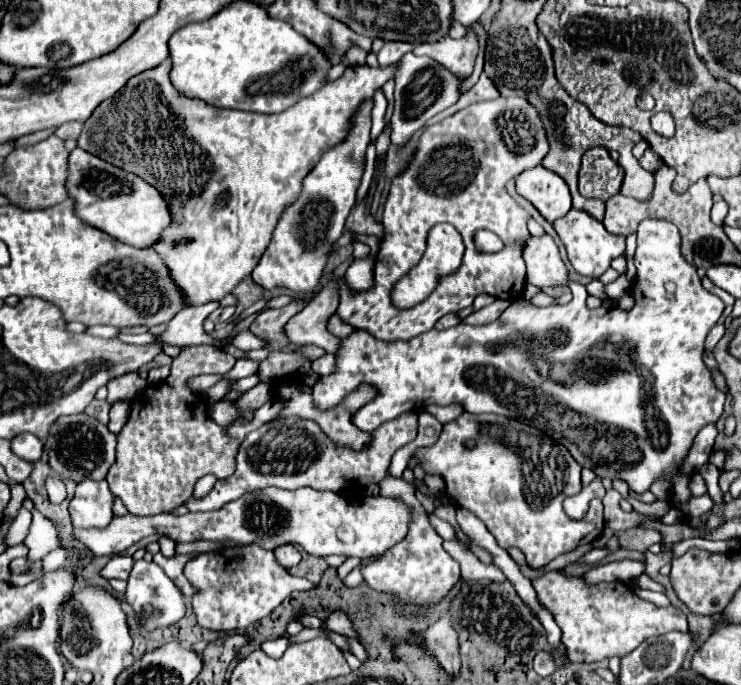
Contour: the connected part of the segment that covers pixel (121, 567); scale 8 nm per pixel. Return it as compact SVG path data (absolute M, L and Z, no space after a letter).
M118 555L118 557L114 557L102 571L100 571L100 575L104 577L104 579L128 579L128 575L130 575L130 571L132 571L132 565L134 565L134 561L132 561L132 557L128 557L128 555Z

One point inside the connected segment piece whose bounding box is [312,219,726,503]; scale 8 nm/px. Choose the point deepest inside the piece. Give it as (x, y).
(529, 365)

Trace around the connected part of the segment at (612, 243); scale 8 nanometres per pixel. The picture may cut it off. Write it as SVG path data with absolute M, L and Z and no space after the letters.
M570 209L564 217L554 221L554 229L560 235L562 243L566 245L568 259L570 259L572 267L582 275L600 277L610 267L610 261L620 257L620 255L624 255L624 249L626 249L626 245L624 245L626 237L624 235L608 233L604 229L604 225L598 219L594 219L590 213L586 213L586 211Z

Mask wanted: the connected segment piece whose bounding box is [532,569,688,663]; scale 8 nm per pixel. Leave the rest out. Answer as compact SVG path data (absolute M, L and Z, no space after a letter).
M562 569L546 571L532 579L536 597L562 629L566 659L572 663L596 663L610 657L626 657L650 636L688 631L688 621L674 605L656 607L634 595L626 583L586 583L582 575L566 575Z

